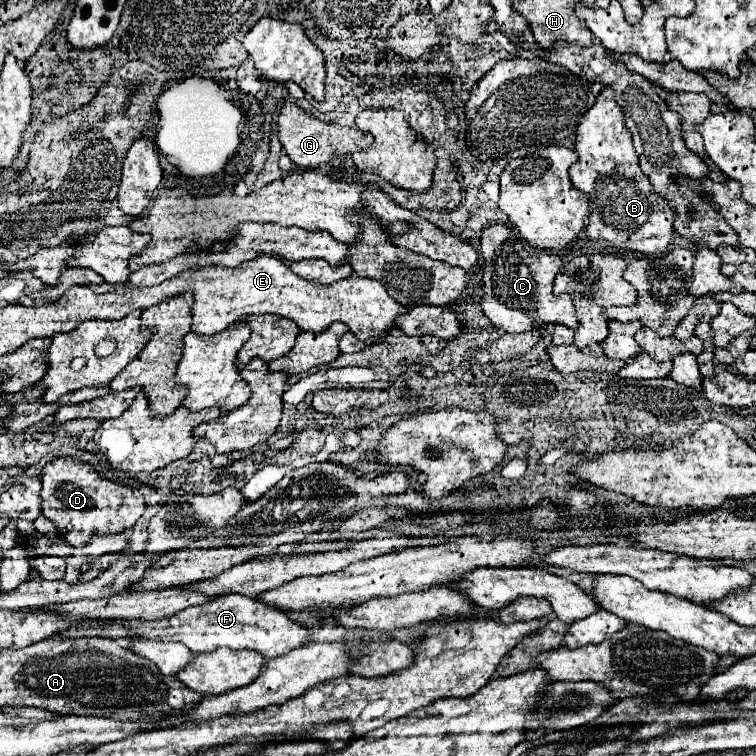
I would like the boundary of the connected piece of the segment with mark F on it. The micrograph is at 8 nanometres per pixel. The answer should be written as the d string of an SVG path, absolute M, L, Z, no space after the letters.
M241 594L219 596L209 604L185 608L171 618L125 620L123 626L133 632L133 636L129 636L131 642L139 642L139 640L173 642L175 640L175 642L183 642L193 654L213 652L225 646L231 650L249 648L249 650L257 650L265 658L277 658L309 642L309 628L291 620L285 612L277 608L265 608L265 604L257 604L253 598L247 598Z

